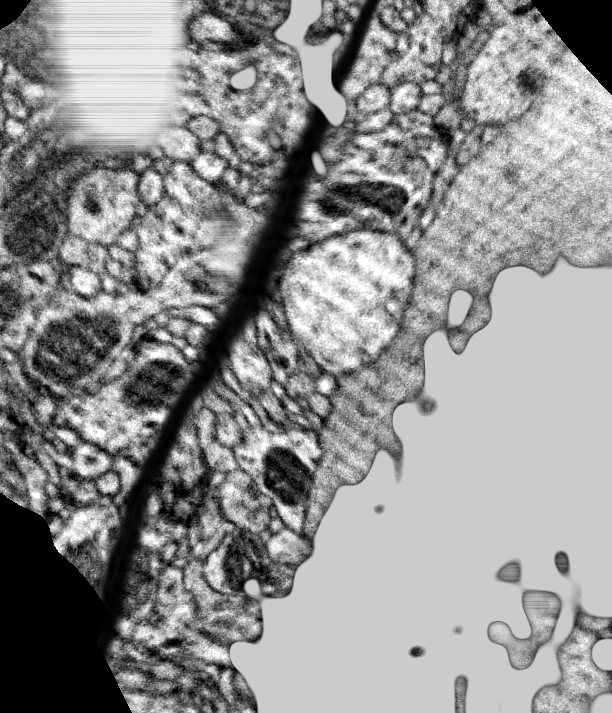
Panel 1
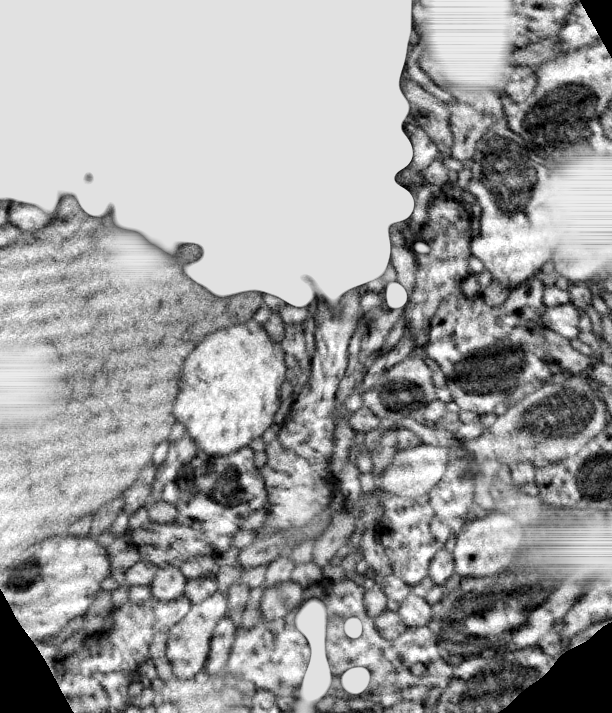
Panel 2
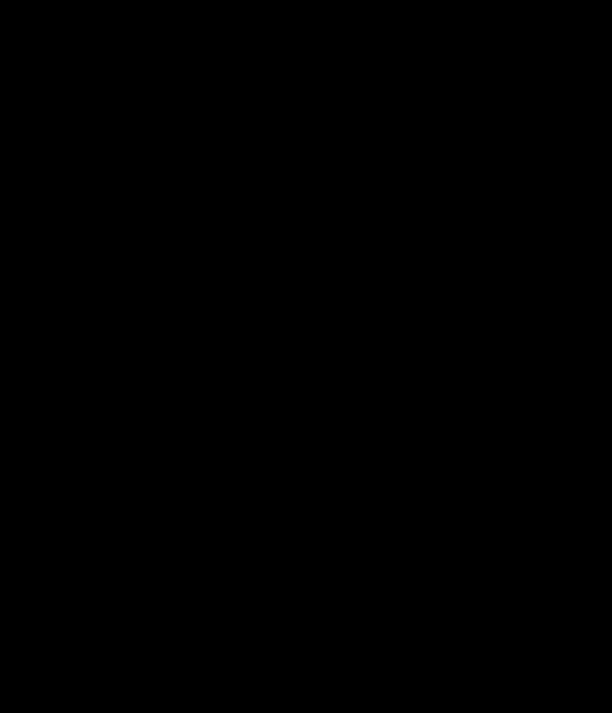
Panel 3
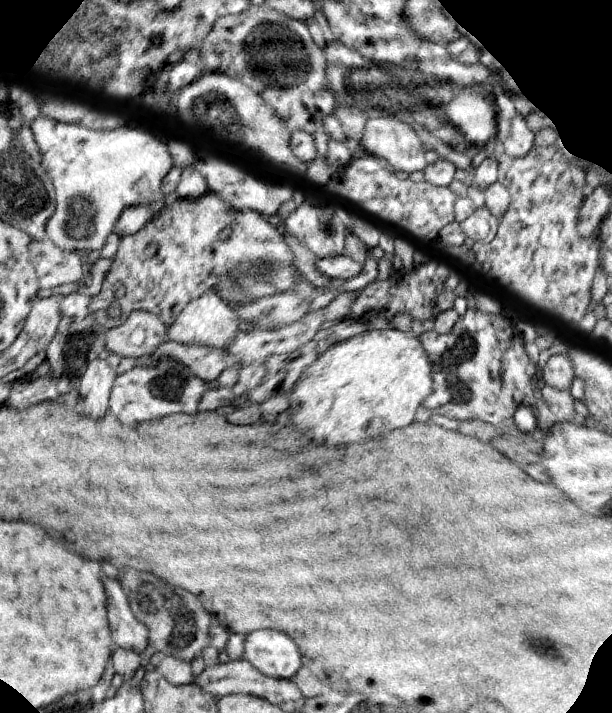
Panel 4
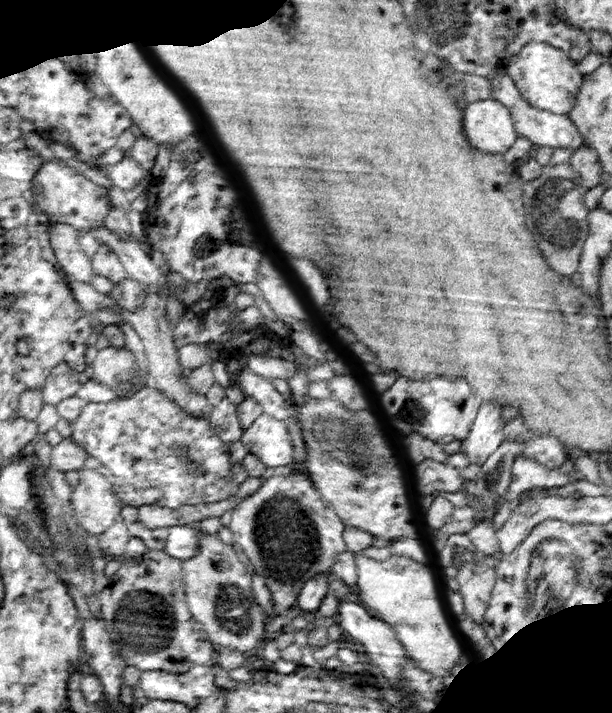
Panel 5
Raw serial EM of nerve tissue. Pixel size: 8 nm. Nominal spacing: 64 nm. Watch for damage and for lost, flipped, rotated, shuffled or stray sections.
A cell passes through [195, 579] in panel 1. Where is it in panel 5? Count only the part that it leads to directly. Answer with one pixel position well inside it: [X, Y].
[600, 511]

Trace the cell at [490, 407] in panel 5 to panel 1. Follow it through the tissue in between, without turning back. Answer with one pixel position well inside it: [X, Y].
[283, 546]

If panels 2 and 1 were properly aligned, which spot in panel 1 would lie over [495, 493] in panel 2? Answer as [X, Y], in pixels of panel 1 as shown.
[107, 262]

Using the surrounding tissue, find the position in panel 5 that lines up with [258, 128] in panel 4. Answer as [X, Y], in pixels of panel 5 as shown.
[201, 577]

